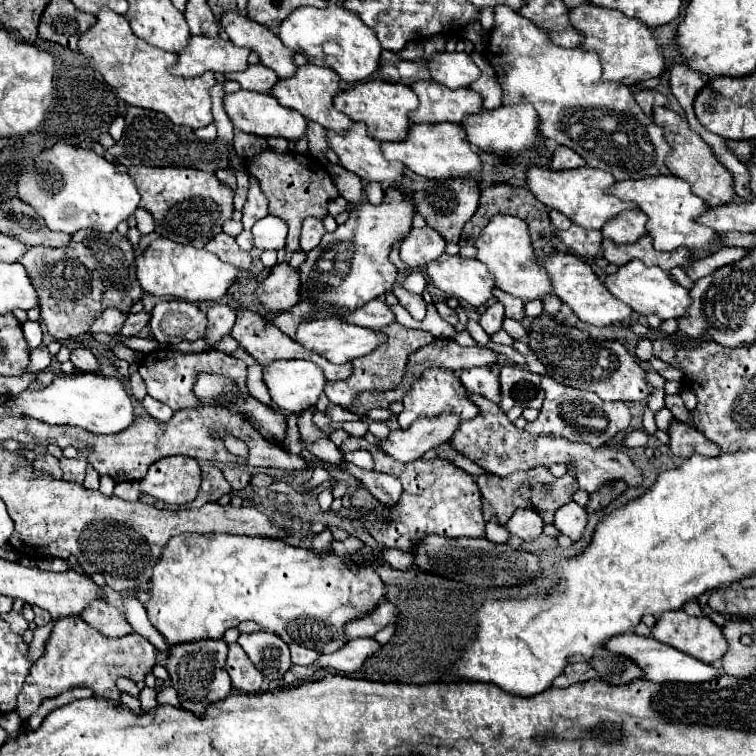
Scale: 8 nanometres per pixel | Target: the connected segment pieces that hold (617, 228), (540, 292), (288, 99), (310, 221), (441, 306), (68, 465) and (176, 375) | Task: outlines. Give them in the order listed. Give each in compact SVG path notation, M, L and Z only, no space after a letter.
M626 210L602 228L602 236L614 244L632 244L646 234L646 214L640 210Z
M504 214L490 218L490 222L486 224L486 228L482 228L474 246L476 246L476 260L486 264L490 276L494 276L494 284L500 290L518 296L522 300L534 300L552 294L546 270L534 262L536 250L530 246L530 234L524 220Z
M304 64L304 66L298 66L298 74L286 78L286 80L278 80L272 88L270 88L270 94L276 96L278 102L282 102L286 108L292 108L296 112L300 112L304 118L308 120L314 120L318 124L322 124L326 130L334 130L334 132L346 132L350 126L352 126L352 120L338 112L332 104L332 98L334 94L340 92L340 86L338 86L340 78L330 70L330 68L324 68L324 66L316 66L316 64Z
M306 218L302 224L302 236L300 236L300 248L304 252L310 252L312 248L316 248L322 240L322 236L326 234L322 220L318 218Z
M438 300L438 302L433 303L435 308L438 311L438 314L448 322L448 324L452 324L452 326L456 326L456 322L458 322L458 316L456 316L456 312L452 310L452 308L448 308L446 306L446 302L442 302L442 300Z
M78 456L78 458L74 458L74 460L60 458L60 468L62 468L62 472L64 472L64 480L70 480L70 482L82 484L86 466L88 466L88 462L86 462L84 456Z
M172 348L156 350L152 354L146 354L144 362L140 362L140 368L138 368L138 374L142 376L142 380L146 384L148 396L164 402L172 410L200 406L200 402L196 400L196 396L192 392L194 378L200 372L224 374L234 384L238 384L240 392L248 392L246 390L246 364L242 360L236 360L236 358L232 358L232 356L224 354L224 352L218 352L218 350L204 350L204 352L198 352L198 354L184 354L184 352L178 352L178 350L172 350Z

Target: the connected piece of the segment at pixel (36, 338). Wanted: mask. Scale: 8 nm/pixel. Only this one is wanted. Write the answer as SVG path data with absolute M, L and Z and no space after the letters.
M26 320L22 324L22 328L24 328L24 336L26 336L30 348L38 348L42 344L42 328L40 328L40 322Z

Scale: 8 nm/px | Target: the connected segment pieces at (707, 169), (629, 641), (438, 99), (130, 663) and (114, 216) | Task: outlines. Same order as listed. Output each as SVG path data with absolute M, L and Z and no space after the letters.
M656 106L654 108L654 124L658 124L664 130L666 142L672 148L670 156L666 158L666 166L674 176L686 180L692 186L692 192L698 198L702 198L708 206L720 206L720 204L728 204L734 200L736 194L732 188L732 176L728 174L728 170L718 160L714 160L716 156L712 154L710 146L696 132L692 132L688 128L686 118L682 118L680 114L676 114L668 108Z
M626 632L626 634L618 634L618 636L610 638L606 642L604 650L612 652L612 654L626 656L628 660L634 660L636 664L640 664L638 668L642 668L642 672L646 672L644 678L650 680L650 682L686 682L686 684L692 684L692 682L712 680L712 678L724 674L722 670L718 670L710 664L702 664L700 660L694 660L692 656L682 654L680 650L670 648L670 646L654 640L652 636L640 636L640 634L634 634L634 632Z
M416 80L414 84L410 84L410 88L416 92L420 100L420 106L414 112L410 112L412 122L458 124L466 114L474 114L482 110L482 98L470 88L450 90L432 80Z
M80 616L62 618L54 624L52 634L46 640L44 654L30 668L30 676L26 678L26 684L18 694L16 710L20 712L20 718L26 720L30 714L38 710L44 698L54 698L76 686L86 686L94 690L96 696L108 698L114 704L122 704L120 690L116 688L116 678L124 676L130 680L144 680L144 676L152 672L152 666L156 664L154 650L156 648L140 634L108 638L108 636L102 636L96 628L90 628Z
M66 142L44 148L34 160L22 160L16 192L22 202L44 218L50 230L66 234L74 234L82 228L112 232L118 222L134 214L140 204L140 194L128 174L118 174L112 162L104 160L94 150L76 148Z

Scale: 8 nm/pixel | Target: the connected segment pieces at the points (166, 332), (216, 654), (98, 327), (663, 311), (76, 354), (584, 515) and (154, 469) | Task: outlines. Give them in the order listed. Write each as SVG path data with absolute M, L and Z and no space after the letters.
M164 300L152 310L150 330L162 344L200 340L206 334L206 314L192 302Z
M198 640L194 644L178 644L178 648L170 646L166 670L170 674L170 682L174 690L178 692L182 708L200 714L206 710L208 704L230 696L232 684L224 668L226 654L228 654L228 644L224 640Z
M108 308L106 312L102 312L102 316L92 324L92 332L106 332L106 334L116 334L124 322L126 322L128 314L118 312L116 308Z
M632 260L620 266L614 274L608 274L604 278L604 286L610 290L612 296L616 296L618 300L628 304L634 312L642 316L654 314L662 320L668 320L668 318L684 318L688 314L688 306L690 306L688 290L682 288L678 282L674 282L670 274L660 270L658 266L644 266L640 264L640 260Z
M76 348L76 350L72 350L72 358L70 358L72 362L74 362L74 366L78 368L78 370L82 370L82 372L100 372L102 368L100 368L100 362L96 360L96 356L90 352L90 350L86 350L86 348Z
M576 502L564 504L554 516L554 526L558 526L560 532L570 536L572 540L582 538L586 524L588 524L588 512L586 512L586 508L578 506Z
M172 456L154 462L138 482L142 494L150 494L166 504L192 502L200 488L200 466L186 456Z

